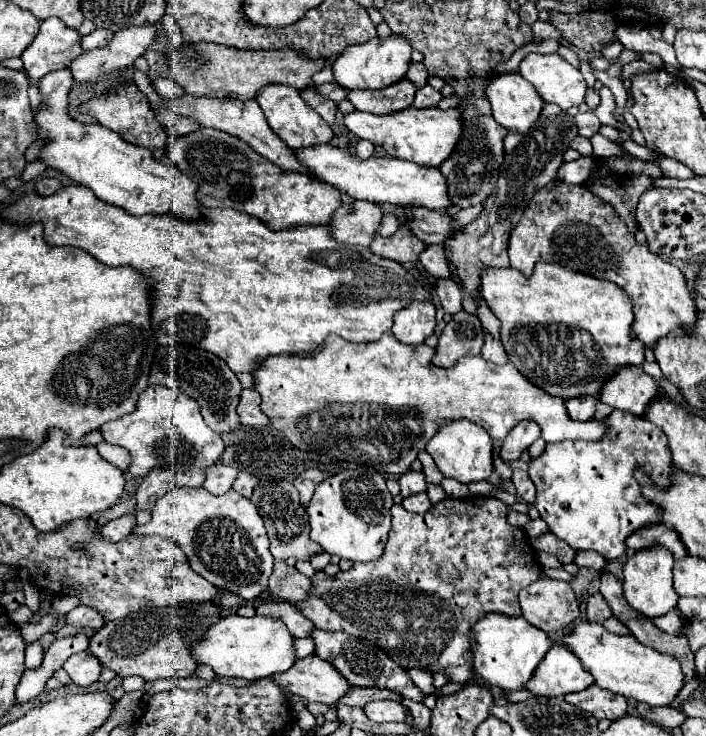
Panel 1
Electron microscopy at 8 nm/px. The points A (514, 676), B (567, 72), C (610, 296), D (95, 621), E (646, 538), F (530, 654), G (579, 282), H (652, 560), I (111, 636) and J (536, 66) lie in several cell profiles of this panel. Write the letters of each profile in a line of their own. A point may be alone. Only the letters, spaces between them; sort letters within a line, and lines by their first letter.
A F
B J
C G
D
E
H
I

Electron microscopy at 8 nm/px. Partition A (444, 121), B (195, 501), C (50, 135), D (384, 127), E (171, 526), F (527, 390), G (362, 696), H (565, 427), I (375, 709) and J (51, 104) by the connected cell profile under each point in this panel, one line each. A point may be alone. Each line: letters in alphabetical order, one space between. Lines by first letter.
A D
B E
C J
F H
G
I

